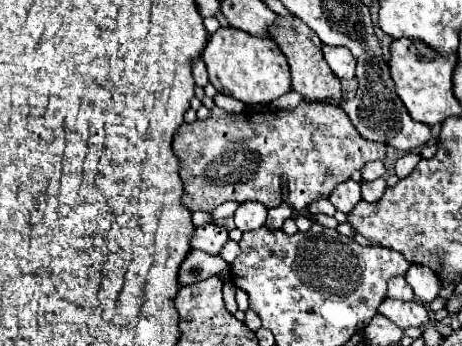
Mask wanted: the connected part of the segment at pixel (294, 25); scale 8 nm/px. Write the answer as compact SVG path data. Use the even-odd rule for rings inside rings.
M279 17L275 23L275 29L271 29L271 37L281 47L281 51L287 55L289 69L291 69L291 89L303 95L305 103L329 103L329 101L341 101L341 83L339 77L335 77L323 57L323 43L319 37L299 19L285 19Z

